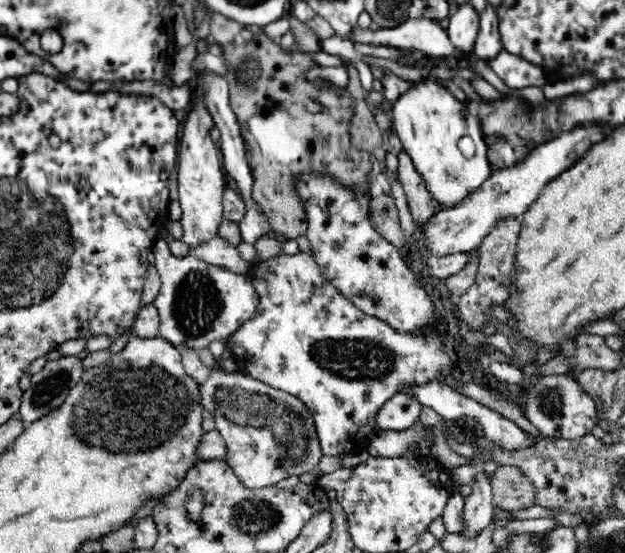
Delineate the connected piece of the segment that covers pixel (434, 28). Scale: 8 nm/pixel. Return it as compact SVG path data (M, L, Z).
M427 17L411 18L405 23L399 24L397 27L389 29L360 29L355 28L354 32L357 35L357 42L368 42L375 46L391 46L391 48L398 48L403 52L419 51L422 52L425 58L444 58L454 53L453 45L448 38L448 33L440 24L441 20L431 19Z

